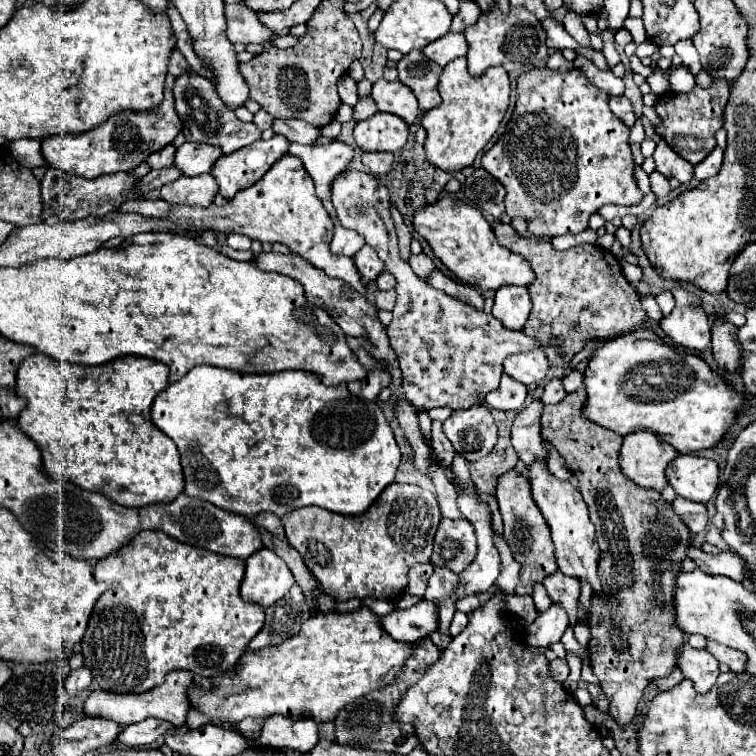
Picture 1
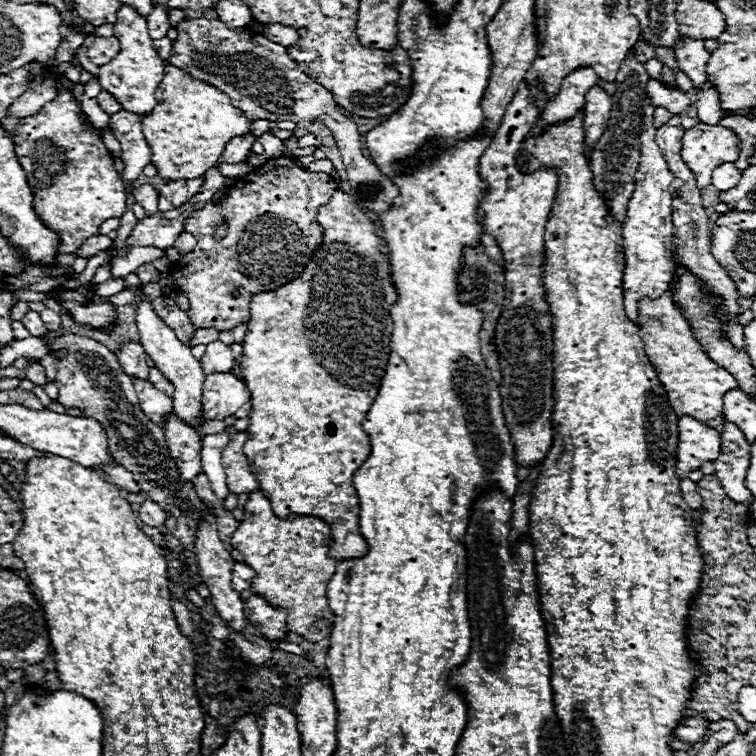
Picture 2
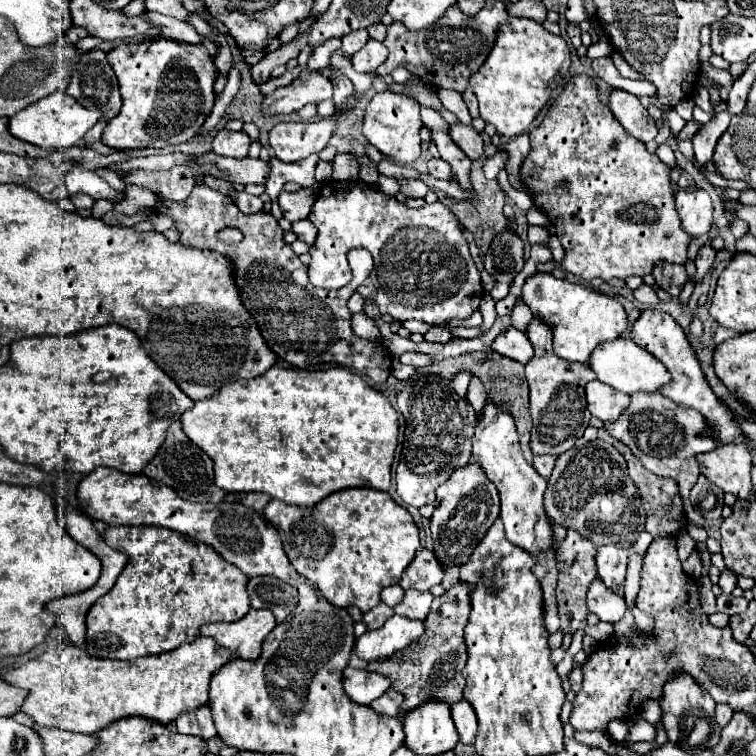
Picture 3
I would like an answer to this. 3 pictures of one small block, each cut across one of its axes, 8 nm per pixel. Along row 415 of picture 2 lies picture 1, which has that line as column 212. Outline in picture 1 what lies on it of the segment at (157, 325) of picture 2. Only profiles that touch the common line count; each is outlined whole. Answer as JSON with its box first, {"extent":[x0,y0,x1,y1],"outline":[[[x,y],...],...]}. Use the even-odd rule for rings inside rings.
{"extent":[160,174,218,206],"outline":[[[212,174],[202,176],[180,176],[178,180],[162,186],[160,196],[170,204],[188,206],[210,206],[218,194],[218,182]]]}

